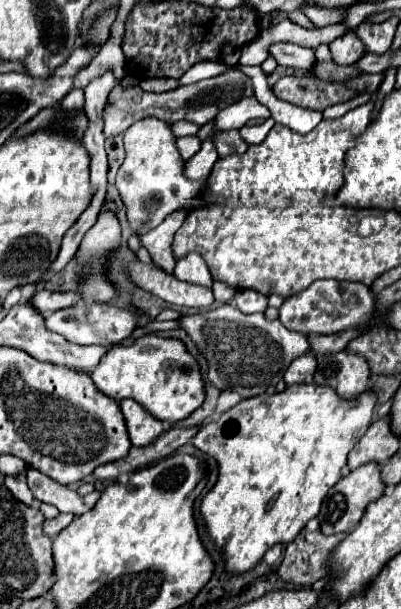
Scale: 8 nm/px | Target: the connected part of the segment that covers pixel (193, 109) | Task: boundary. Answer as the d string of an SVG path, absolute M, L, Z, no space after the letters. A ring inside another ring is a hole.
M228 66L227 72L217 78L203 80L203 82L189 84L189 86L179 86L177 90L161 92L161 94L143 92L141 88L123 90L121 86L115 86L111 90L109 102L105 106L105 136L123 134L133 122L147 118L147 116L155 116L155 118L159 118L163 122L171 122L171 124L179 122L179 120L189 120L189 122L203 126L205 122L211 122L219 110L223 110L225 106L231 106L233 102L239 102L241 98L247 98L247 96L253 96L253 84L235 66Z

